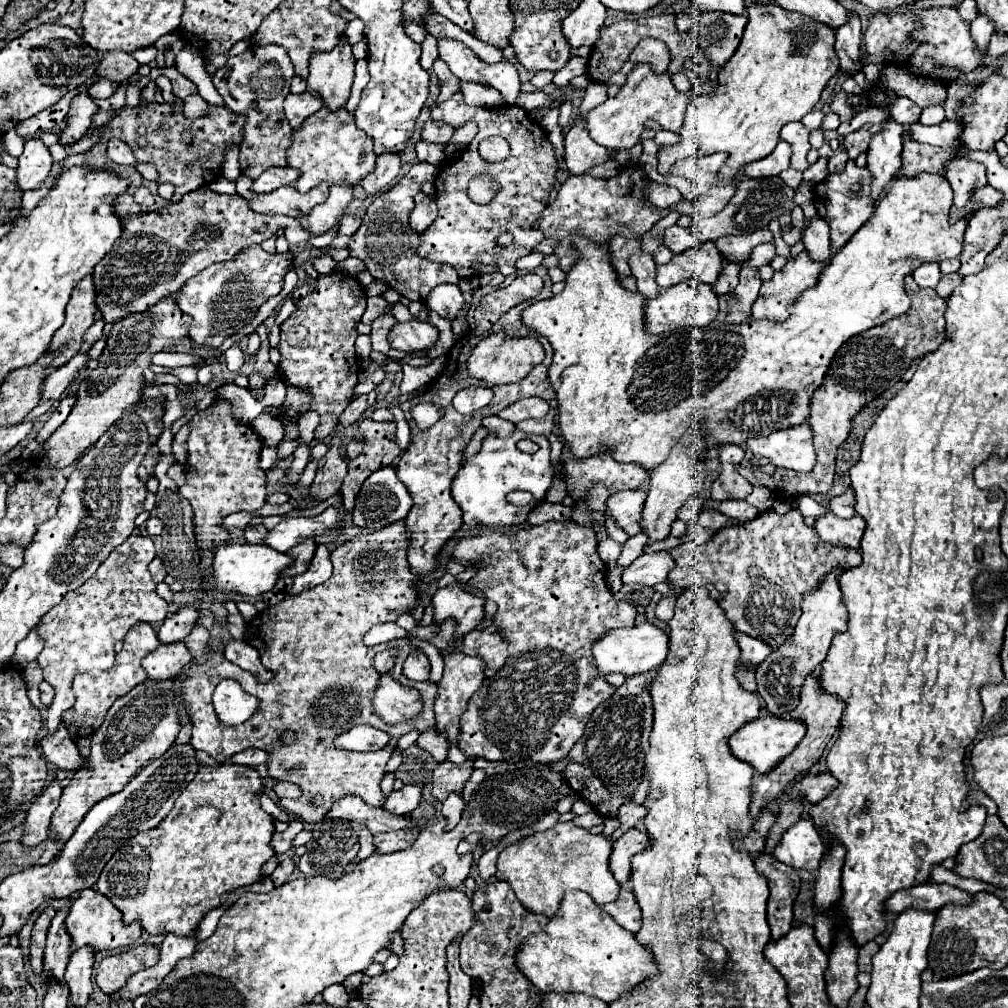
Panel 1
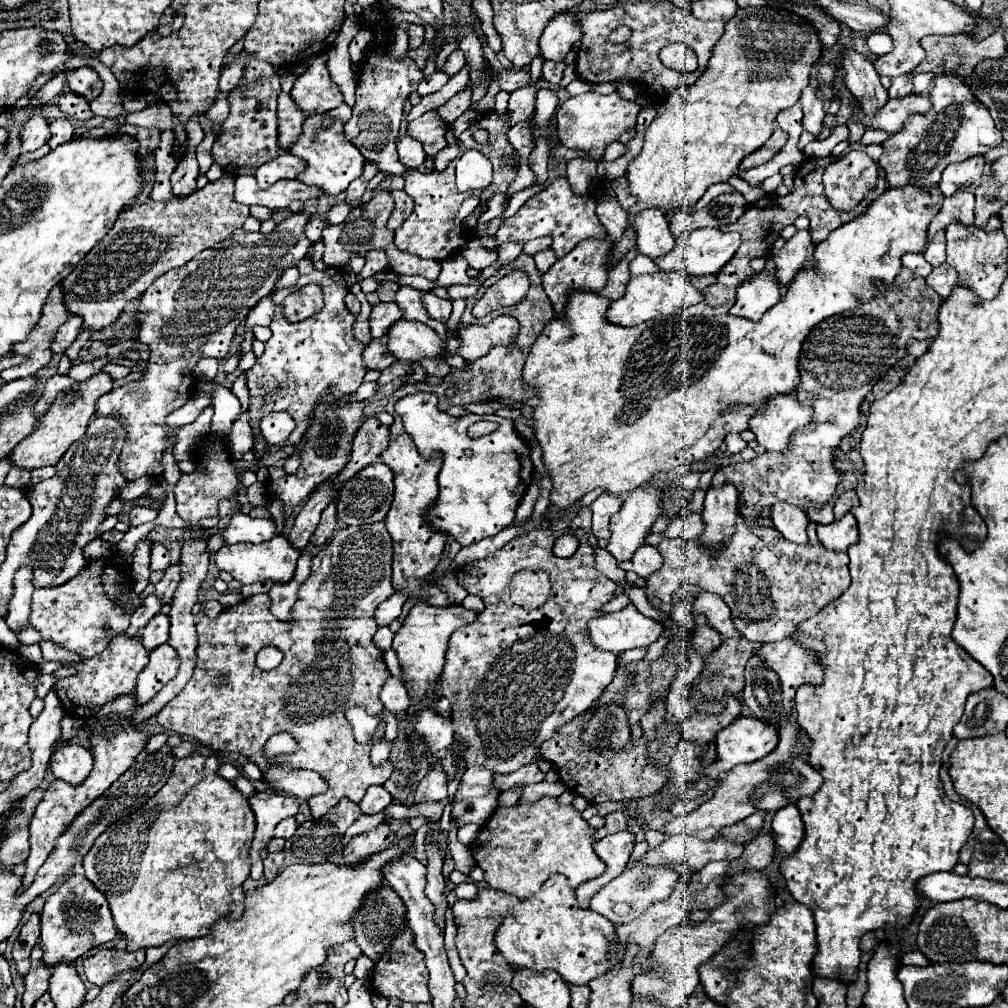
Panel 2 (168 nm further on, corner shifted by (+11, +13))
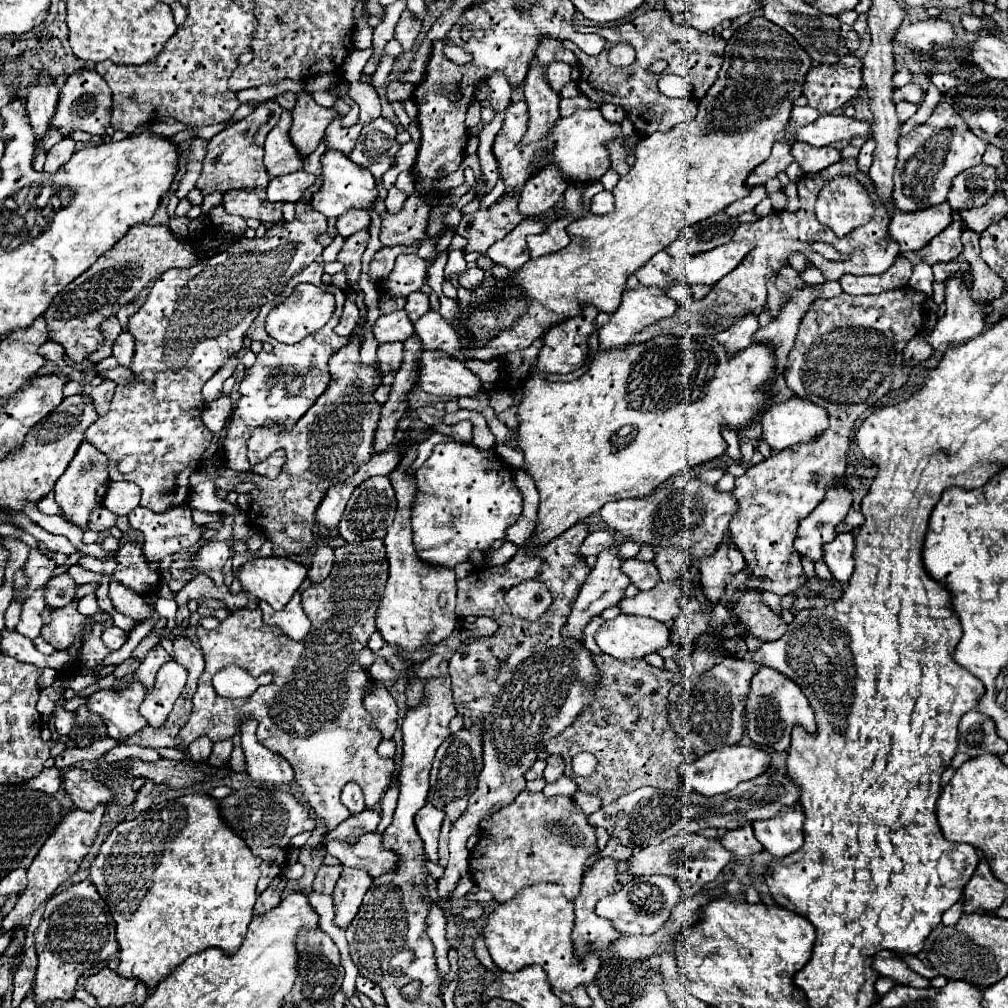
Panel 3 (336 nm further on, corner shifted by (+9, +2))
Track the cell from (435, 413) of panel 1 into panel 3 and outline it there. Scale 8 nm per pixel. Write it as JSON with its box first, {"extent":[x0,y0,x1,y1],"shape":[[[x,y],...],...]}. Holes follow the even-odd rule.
{"extent":[413,442,523,568],"shape":[[[471,442],[437,444],[415,478],[421,492],[413,502],[413,544],[429,564],[455,568],[467,562],[471,552],[485,552],[495,540],[505,538],[507,528],[521,516],[523,500],[513,472],[493,448],[477,448]]]}

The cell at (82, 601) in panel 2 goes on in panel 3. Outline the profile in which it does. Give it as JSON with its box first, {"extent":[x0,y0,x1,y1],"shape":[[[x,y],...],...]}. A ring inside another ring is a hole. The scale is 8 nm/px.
{"extent":[41,600,95,650],"shape":[[[71,600],[71,604],[63,608],[51,608],[51,622],[41,628],[41,636],[57,650],[69,648],[77,638],[85,640],[95,622],[91,622],[91,616],[83,616],[77,610],[79,600]]]}

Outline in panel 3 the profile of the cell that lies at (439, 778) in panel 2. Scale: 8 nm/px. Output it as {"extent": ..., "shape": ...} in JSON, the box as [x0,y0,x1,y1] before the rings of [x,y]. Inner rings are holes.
{"extent":[415,804,443,862],"shape":[[[425,804],[417,814],[415,814],[415,826],[417,832],[423,840],[425,852],[431,862],[437,862],[437,838],[443,822],[443,810],[435,808],[433,804]]]}

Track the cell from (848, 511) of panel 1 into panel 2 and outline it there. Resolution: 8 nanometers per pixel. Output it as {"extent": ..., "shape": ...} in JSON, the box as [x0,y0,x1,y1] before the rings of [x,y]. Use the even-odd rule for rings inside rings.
{"extent":[835,491,859,519],"shape":[[[845,491],[837,501],[835,501],[835,519],[841,519],[853,505],[859,505],[859,497],[855,491]]]}

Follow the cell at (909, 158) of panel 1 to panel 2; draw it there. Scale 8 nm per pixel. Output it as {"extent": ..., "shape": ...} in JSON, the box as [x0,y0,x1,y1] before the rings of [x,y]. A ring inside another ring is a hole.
{"extent":[879,75,1003,187],"shape":[[[937,75],[929,89],[929,101],[929,113],[913,115],[899,133],[893,133],[883,143],[879,167],[885,169],[889,187],[937,187],[947,165],[961,163],[973,155],[985,155],[991,147],[997,147],[1003,141],[989,111],[979,105],[961,77]]]}

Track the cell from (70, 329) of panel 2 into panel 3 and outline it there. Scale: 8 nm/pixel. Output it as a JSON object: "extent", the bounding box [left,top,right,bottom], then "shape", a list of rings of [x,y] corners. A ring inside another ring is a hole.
{"extent":[39,340,65,362],"shape":[[[53,340],[43,344],[43,348],[39,348],[39,354],[43,354],[51,362],[63,362],[63,358],[65,358],[63,346],[59,342],[53,342]]]}

